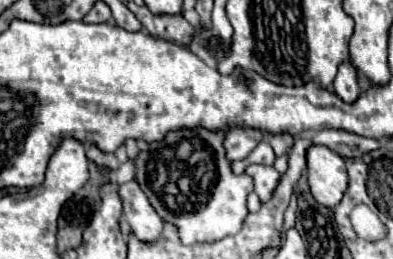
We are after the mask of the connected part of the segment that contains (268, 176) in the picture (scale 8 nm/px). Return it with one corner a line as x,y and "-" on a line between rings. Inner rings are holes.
250,165
246,167
246,173
254,177
254,187
256,187
254,191
260,197
260,201
268,203
282,175
274,167
266,167
266,165

